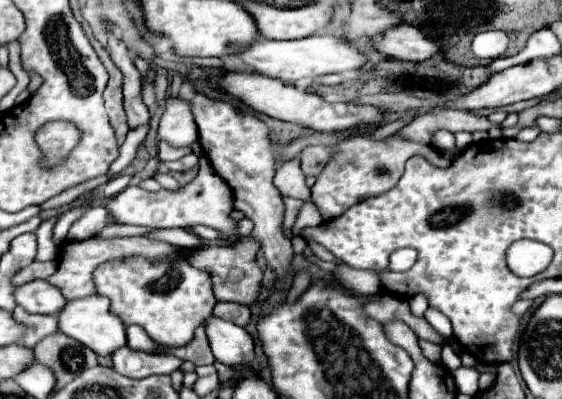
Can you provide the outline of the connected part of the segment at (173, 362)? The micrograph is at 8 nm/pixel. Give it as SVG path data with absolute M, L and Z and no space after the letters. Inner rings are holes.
M129 346L119 348L113 354L113 368L129 378L147 378L151 374L171 374L181 368L181 360L165 354L145 354Z

